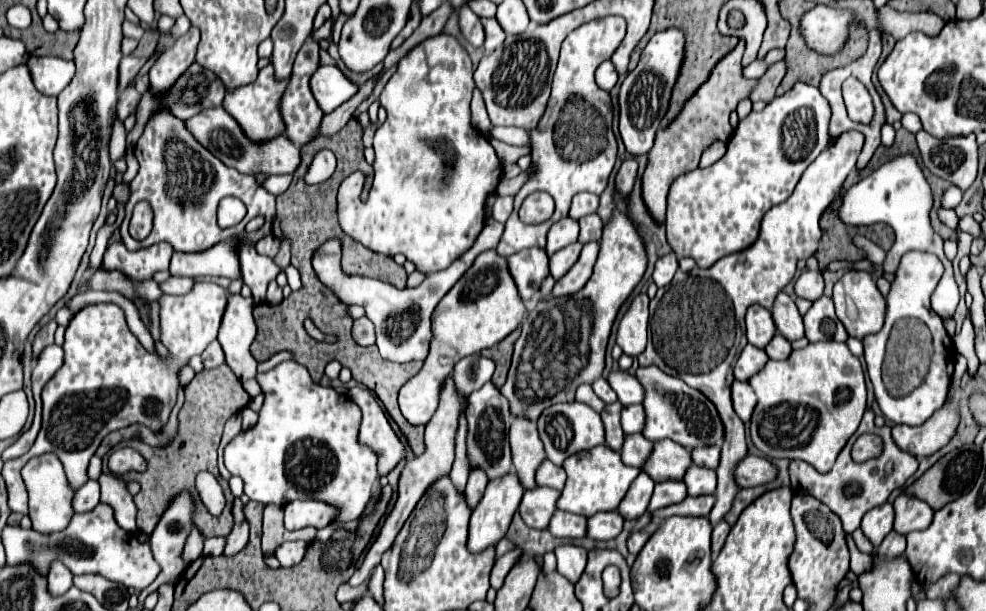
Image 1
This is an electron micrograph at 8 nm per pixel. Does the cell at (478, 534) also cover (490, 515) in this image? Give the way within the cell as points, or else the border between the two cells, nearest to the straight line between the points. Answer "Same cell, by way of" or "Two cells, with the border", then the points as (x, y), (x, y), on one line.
Same cell, by way of (484, 526)

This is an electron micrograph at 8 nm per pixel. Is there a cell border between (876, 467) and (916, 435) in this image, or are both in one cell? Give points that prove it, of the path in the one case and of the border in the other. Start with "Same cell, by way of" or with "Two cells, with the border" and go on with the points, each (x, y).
Two cells, with the border (892, 428), (891, 434), (895, 444), (901, 450), (916, 456), (919, 460)

